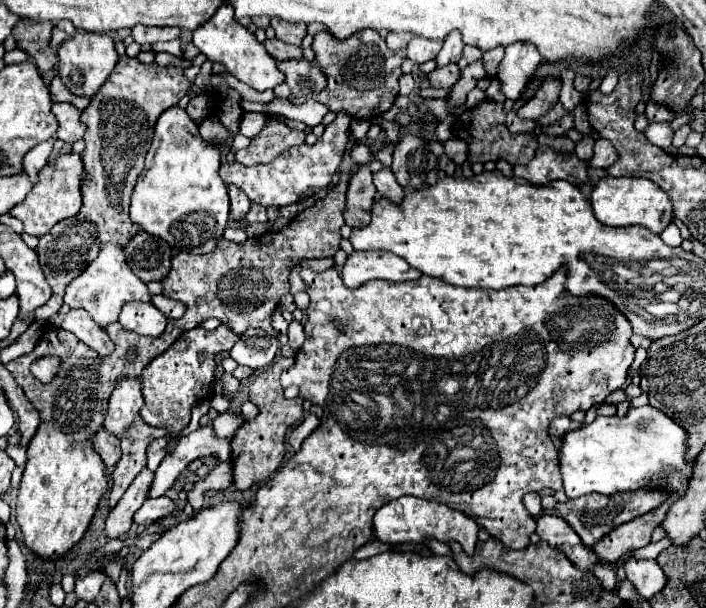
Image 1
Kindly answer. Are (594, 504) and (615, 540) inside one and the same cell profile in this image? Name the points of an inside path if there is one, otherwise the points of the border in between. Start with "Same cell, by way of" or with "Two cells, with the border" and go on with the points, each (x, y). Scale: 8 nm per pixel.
Two cells, with the border (592, 548), (597, 542), (600, 542), (600, 539), (608, 535), (610, 531), (616, 530), (616, 527), (632, 522), (636, 517), (641, 517), (645, 513)

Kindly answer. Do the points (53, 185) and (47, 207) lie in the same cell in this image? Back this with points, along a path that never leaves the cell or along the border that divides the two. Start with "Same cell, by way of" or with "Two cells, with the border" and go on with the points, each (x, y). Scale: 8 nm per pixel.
Same cell, by way of (52, 198)

